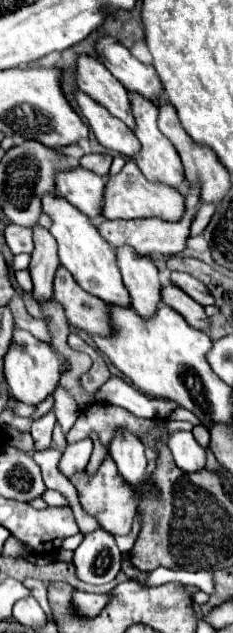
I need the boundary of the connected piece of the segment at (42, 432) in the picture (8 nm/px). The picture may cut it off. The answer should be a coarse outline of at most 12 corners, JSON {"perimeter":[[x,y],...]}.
{"perimeter":[[52,410],[32,422],[34,452],[50,448],[56,416]]}

